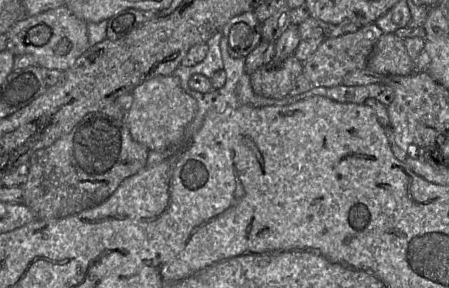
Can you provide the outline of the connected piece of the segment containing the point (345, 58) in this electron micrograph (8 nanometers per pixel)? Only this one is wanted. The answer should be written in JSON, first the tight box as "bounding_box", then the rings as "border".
{"bounding_box":[303,23,382,87],"border":[[[371,23],[360,27],[355,32],[325,39],[317,50],[303,62],[303,72],[313,87],[334,87],[342,85],[344,77],[355,70],[367,68],[368,59],[381,35],[382,30]]]}

